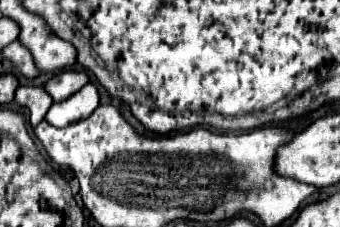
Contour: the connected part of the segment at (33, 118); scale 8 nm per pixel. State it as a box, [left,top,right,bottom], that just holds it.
[16,86,54,126]

